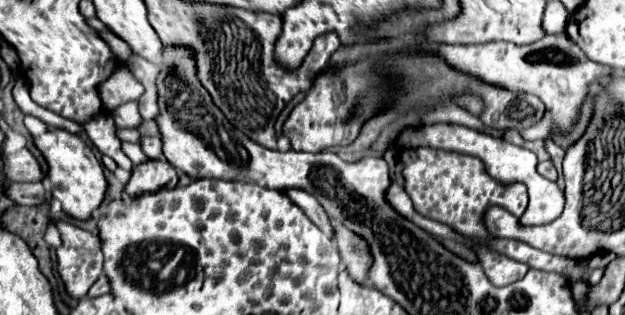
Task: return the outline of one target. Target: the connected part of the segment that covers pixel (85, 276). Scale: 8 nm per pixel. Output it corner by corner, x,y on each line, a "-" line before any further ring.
60,222
56,228
62,236
62,246
56,250
58,272
66,290
74,298
82,298
104,272
102,240
98,234
86,232
68,222

